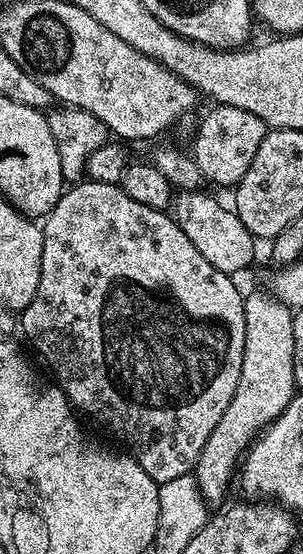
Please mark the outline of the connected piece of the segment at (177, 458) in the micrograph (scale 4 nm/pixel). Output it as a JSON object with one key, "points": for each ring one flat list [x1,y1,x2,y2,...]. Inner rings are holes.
{"points":[[92,181,72,184,68,190,61,194,57,204,49,210,49,214,44,216,41,232,43,233,43,265,39,273,39,289,35,293,31,305,27,305,25,310,20,312,19,315,19,327,25,330,25,335,29,338,30,345,45,358,46,365,53,370,54,377,52,376,52,378,56,380,61,390,65,392,74,408,82,416,90,415,95,422,102,423,119,442,126,443,129,446,126,447,128,454,132,455,139,465,143,465,143,473,147,473,147,477,151,477,160,485,167,481,172,481,175,477,183,477,190,474,197,466,199,453,203,453,203,445,207,445,207,437,211,437,215,425,219,425,219,417,223,417,227,405,231,405,231,397,235,397,235,385,239,385,239,369,243,369,243,341,245,340,245,322,243,321,245,300,243,291,240,291,233,284,236,282,230,276,223,274,219,269,215,269,215,265,211,265,211,261,207,261,207,257,203,257,203,253,199,253,199,249,195,249,195,245,191,245,191,241,187,238,187,233,183,233,183,229,179,229,179,225,173,220,172,214,159,209,151,209,151,205,139,205,139,201,134,201,131,197,127,197,127,193,120,185,103,185,102,183,94,183]]}

